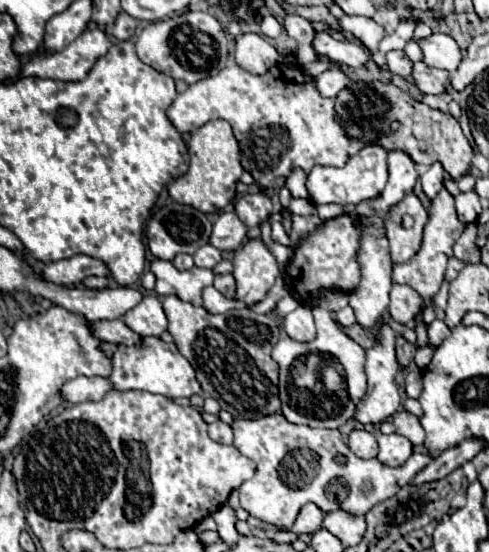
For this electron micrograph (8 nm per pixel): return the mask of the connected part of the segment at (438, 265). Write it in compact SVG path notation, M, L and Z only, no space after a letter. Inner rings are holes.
M442 188L436 194L436 198L430 202L430 222L424 228L424 242L422 242L416 258L412 258L412 262L404 262L400 266L394 266L394 272L392 272L392 280L396 284L406 284L422 296L422 308L426 308L432 302L432 298L436 296L436 292L444 280L446 262L452 256L452 246L466 228L468 228L468 224L462 222L456 214L452 194L446 188Z

